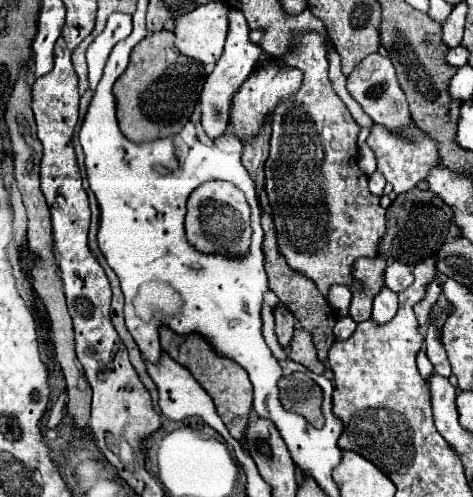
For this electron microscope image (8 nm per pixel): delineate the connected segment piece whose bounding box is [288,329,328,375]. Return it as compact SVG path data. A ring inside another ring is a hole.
M296 329L294 331L294 339L290 343L290 353L288 357L296 363L302 363L304 367L308 367L312 373L326 373L328 367L318 359L316 347L312 345L312 335L306 333L304 329Z

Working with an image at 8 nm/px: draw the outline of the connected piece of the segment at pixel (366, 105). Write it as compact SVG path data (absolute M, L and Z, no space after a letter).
M380 53L368 55L348 77L348 91L350 95L362 105L362 109L372 117L374 123L386 125L388 129L400 129L404 125L408 125L410 119L410 111L408 111L408 103L404 97L404 91L398 85L396 79L396 71L392 61L388 61L388 57L382 57Z

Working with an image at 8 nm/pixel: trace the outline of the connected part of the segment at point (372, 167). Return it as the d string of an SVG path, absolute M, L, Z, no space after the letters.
M364 145L360 147L360 153L358 153L358 165L360 169L366 173L366 175L372 175L376 171L376 159L374 159L374 151Z

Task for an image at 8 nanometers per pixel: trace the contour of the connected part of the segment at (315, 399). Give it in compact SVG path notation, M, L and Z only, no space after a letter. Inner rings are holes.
M292 373L280 379L280 401L284 409L302 415L310 425L322 427L322 389L306 375Z

